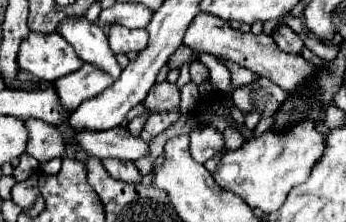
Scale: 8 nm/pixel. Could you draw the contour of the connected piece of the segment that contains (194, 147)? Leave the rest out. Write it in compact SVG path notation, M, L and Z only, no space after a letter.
M200 125L190 133L190 151L192 157L200 163L206 163L208 159L212 159L218 153L226 153L226 143L224 143L224 135L220 131L216 131L210 125Z

